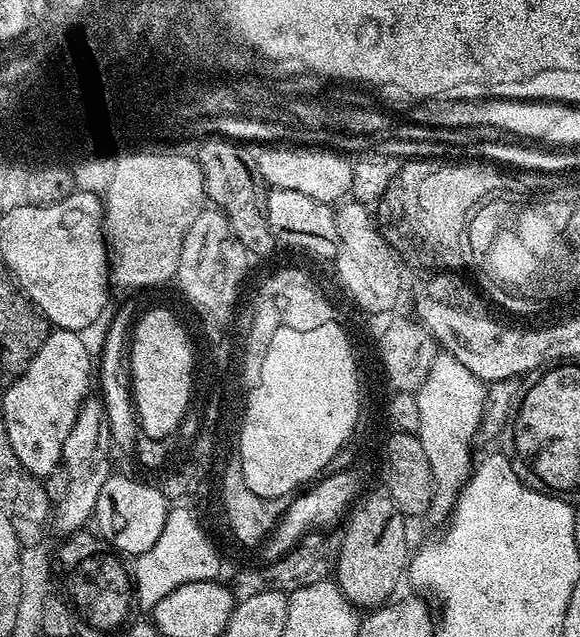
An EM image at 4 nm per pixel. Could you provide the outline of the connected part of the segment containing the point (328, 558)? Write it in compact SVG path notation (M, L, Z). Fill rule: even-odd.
M311 531L304 534L299 542L288 553L276 561L269 561L262 568L240 569L230 580L233 597L237 601L250 599L250 595L258 595L261 591L291 591L310 587L310 583L322 583L335 574L336 564L339 563L341 538L331 537L328 533Z

